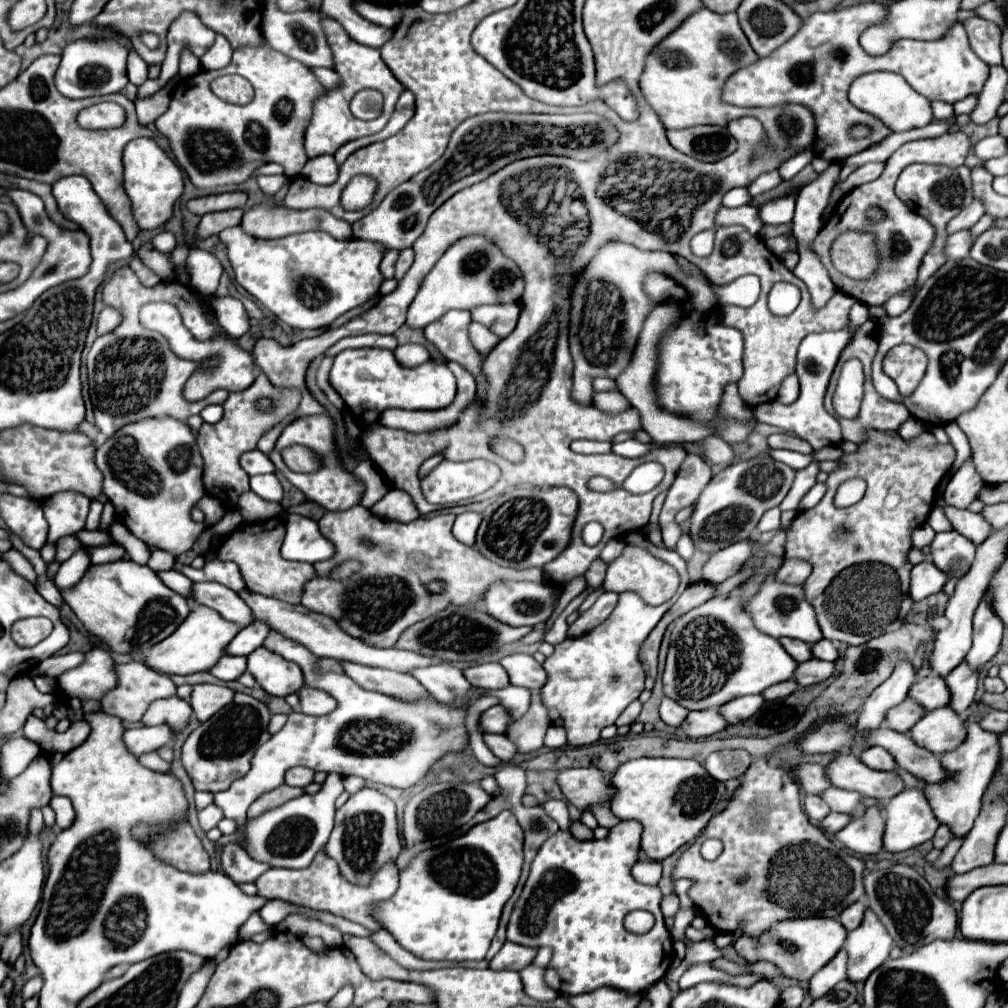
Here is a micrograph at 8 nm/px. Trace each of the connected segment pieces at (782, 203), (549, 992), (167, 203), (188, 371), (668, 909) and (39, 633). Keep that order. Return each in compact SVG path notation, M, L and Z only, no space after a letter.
M796 193L778 197L774 201L768 201L766 205L760 207L760 219L766 225L780 225L786 223L788 219L792 219L794 215L794 201L796 201Z
M528 965L520 971L522 983L524 983L524 991L538 1001L550 1001L556 999L556 991L544 981L544 967L536 967L536 965Z
M138 137L124 147L124 189L132 201L134 219L140 229L160 227L172 217L174 201L184 191L184 181L178 165L148 137Z
M122 267L104 285L102 299L106 305L116 307L124 315L124 321L112 333L106 333L94 341L86 363L96 427L106 437L112 437L120 427L128 423L136 423L148 417L174 417L178 421L186 421L190 415L198 415L204 407L222 405L226 401L226 389L216 389L200 401L188 401L184 397L184 385L192 375L192 361L184 361L178 355L174 355L174 351L168 347L168 341L160 333L144 329L138 321L138 311L144 303L176 303L176 309L184 317L186 329L196 339L204 341L214 337L218 325L206 317L206 303L196 291L176 281L158 283L156 287L144 287L130 267Z
M668 895L668 897L662 899L662 913L664 913L664 917L674 917L678 913L678 909L680 909L680 901L678 901L676 895Z
M44 617L20 619L12 625L12 639L20 647L32 647L40 643L44 637L48 637L50 631L52 631L52 623Z

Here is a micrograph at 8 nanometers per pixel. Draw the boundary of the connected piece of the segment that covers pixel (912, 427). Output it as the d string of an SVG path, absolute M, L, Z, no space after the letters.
M908 419L908 423L904 423L904 427L900 427L900 437L904 439L904 441L912 441L914 437L918 437L920 433L924 433L926 429L924 429L924 425L920 423L920 421L916 421L916 419Z

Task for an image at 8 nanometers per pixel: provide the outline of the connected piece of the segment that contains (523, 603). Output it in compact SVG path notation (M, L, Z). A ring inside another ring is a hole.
M502 581L490 587L490 591L484 597L484 611L494 617L500 623L508 623L512 627L520 627L520 625L528 625L534 627L538 623L544 623L550 619L552 615L552 603L556 601L554 595L556 589L552 587L544 587L538 583L516 583L516 581Z

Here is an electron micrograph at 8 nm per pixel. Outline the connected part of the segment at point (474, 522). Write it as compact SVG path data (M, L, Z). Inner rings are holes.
M470 511L458 515L454 521L454 529L452 529L454 537L466 545L474 545L474 537L476 537L480 519L482 519L480 513L470 513Z

